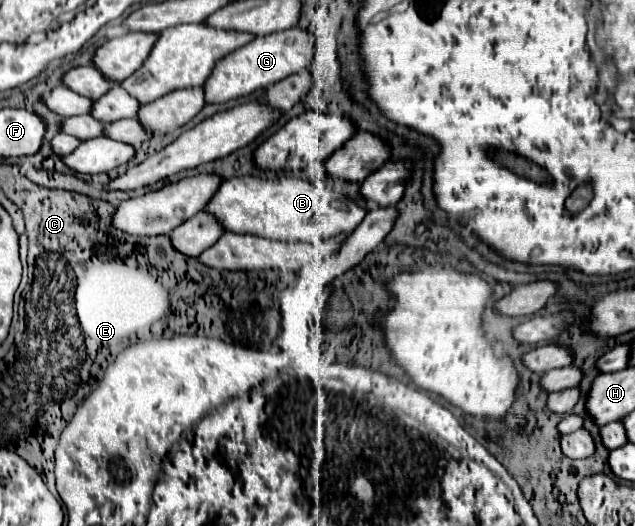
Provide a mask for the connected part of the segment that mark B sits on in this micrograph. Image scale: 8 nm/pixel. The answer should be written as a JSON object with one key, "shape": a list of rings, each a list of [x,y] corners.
{"shape":[[[234,177],[220,185],[218,193],[204,207],[214,213],[226,231],[252,233],[278,241],[314,241],[334,233],[352,231],[366,215],[366,209],[326,183],[312,183],[302,177]]]}

